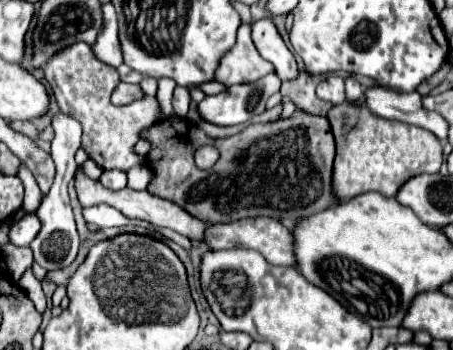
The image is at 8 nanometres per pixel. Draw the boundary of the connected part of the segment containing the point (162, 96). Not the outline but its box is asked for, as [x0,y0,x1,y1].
[156,78,177,117]

